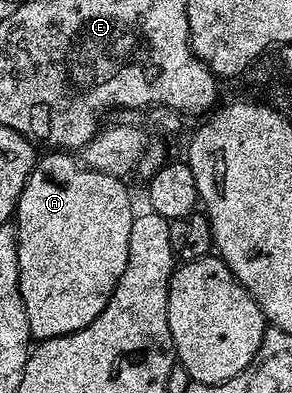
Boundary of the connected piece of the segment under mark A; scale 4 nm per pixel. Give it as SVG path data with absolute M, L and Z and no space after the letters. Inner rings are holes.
M70 153L46 154L50 155L44 156L43 159L41 156L35 162L34 171L28 177L28 181L18 198L18 209L16 212L16 230L18 233L18 288L24 301L24 309L28 317L31 336L38 341L76 333L80 329L92 325L92 321L96 321L96 317L100 317L100 313L104 313L104 309L108 305L108 301L112 297L112 293L116 289L116 285L120 281L124 269L128 265L128 237L132 237L132 225L134 224L134 216L136 214L136 208L130 204L130 191L122 184L125 182L119 176L94 171L79 162L75 156L74 160L70 156L73 154Z

